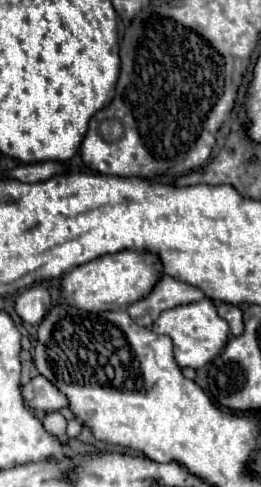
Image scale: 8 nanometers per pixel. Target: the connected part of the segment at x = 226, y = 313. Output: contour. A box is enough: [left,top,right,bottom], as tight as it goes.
[217,303,243,335]

